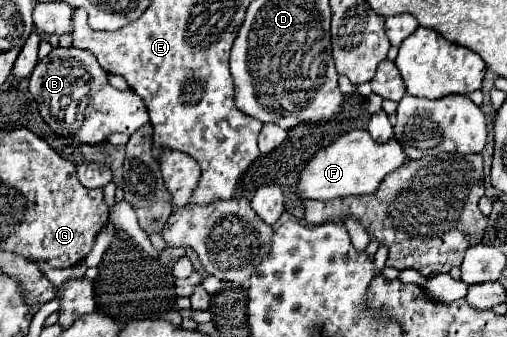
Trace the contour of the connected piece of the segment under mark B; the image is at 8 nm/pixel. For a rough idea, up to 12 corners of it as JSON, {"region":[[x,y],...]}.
{"region":[[55,47],[29,91],[61,137],[99,143],[149,123],[91,51]]}

